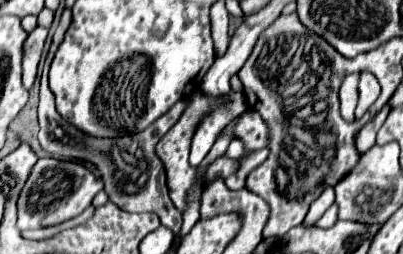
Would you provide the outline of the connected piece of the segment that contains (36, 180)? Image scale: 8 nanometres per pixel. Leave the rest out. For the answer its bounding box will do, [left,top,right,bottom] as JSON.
[18,158,102,228]

